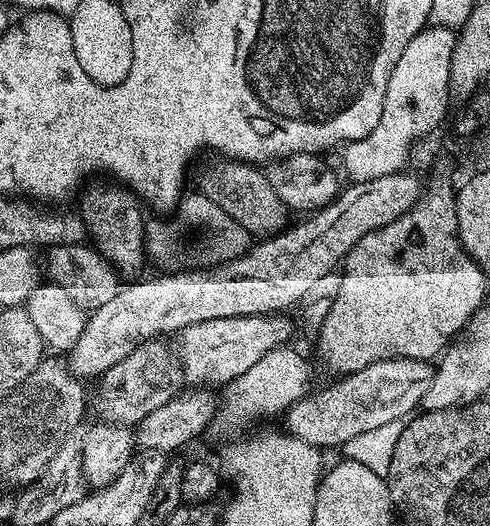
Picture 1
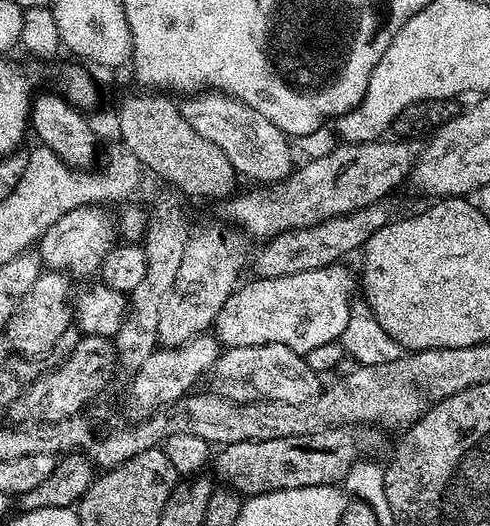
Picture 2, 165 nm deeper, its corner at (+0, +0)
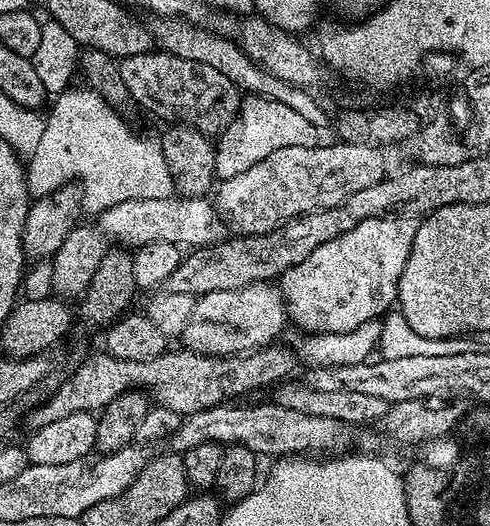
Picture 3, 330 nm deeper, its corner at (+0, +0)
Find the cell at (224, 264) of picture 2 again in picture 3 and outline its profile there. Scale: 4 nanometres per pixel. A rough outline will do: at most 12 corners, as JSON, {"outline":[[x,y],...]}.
{"outline":[[285,146],[229,180],[225,229],[266,234],[384,179],[379,147]]}

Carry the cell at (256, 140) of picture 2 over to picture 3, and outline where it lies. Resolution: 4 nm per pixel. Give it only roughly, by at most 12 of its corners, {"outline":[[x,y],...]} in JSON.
{"outline":[[153,50],[119,61],[129,99],[216,136],[242,94],[220,70]]}

